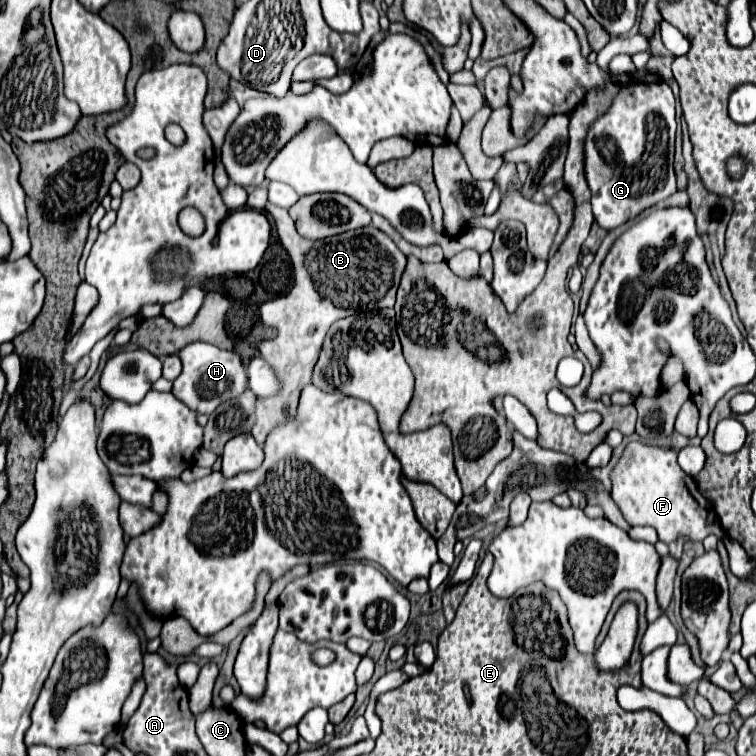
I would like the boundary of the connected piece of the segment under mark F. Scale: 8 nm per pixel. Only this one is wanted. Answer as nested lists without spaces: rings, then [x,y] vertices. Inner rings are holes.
[[[630,442],[622,454],[622,458],[618,460],[616,468],[612,470],[612,498],[616,500],[616,504],[620,506],[624,518],[630,522],[630,526],[652,526],[658,532],[658,538],[666,544],[674,542],[680,536],[688,536],[690,540],[704,540],[710,532],[716,534],[718,538],[722,538],[722,526],[718,520],[714,520],[714,524],[708,528],[706,526],[706,518],[710,514],[710,502],[706,502],[706,498],[700,494],[696,482],[692,476],[688,476],[676,460],[676,452],[670,448],[656,448],[656,446],[646,446],[640,442]]]

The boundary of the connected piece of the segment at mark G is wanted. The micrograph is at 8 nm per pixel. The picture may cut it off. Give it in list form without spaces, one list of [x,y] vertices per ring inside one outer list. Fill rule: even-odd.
[[[666,82],[622,86],[610,110],[598,118],[586,136],[586,180],[592,190],[596,222],[614,230],[634,220],[646,208],[676,192],[674,178],[674,94]]]

